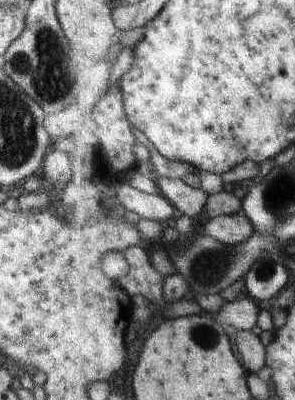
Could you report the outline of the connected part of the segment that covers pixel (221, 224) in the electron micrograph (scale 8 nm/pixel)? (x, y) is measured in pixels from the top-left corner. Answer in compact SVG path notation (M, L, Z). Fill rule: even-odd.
M244 211L212 218L206 226L207 234L231 247L245 243L256 230L256 225Z

